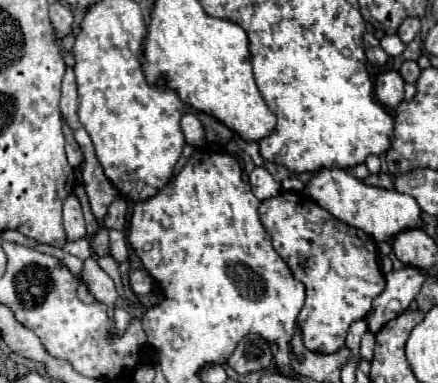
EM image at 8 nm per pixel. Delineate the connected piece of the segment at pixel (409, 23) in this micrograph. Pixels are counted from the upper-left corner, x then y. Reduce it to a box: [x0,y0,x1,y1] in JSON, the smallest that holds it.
[397,17,421,43]

